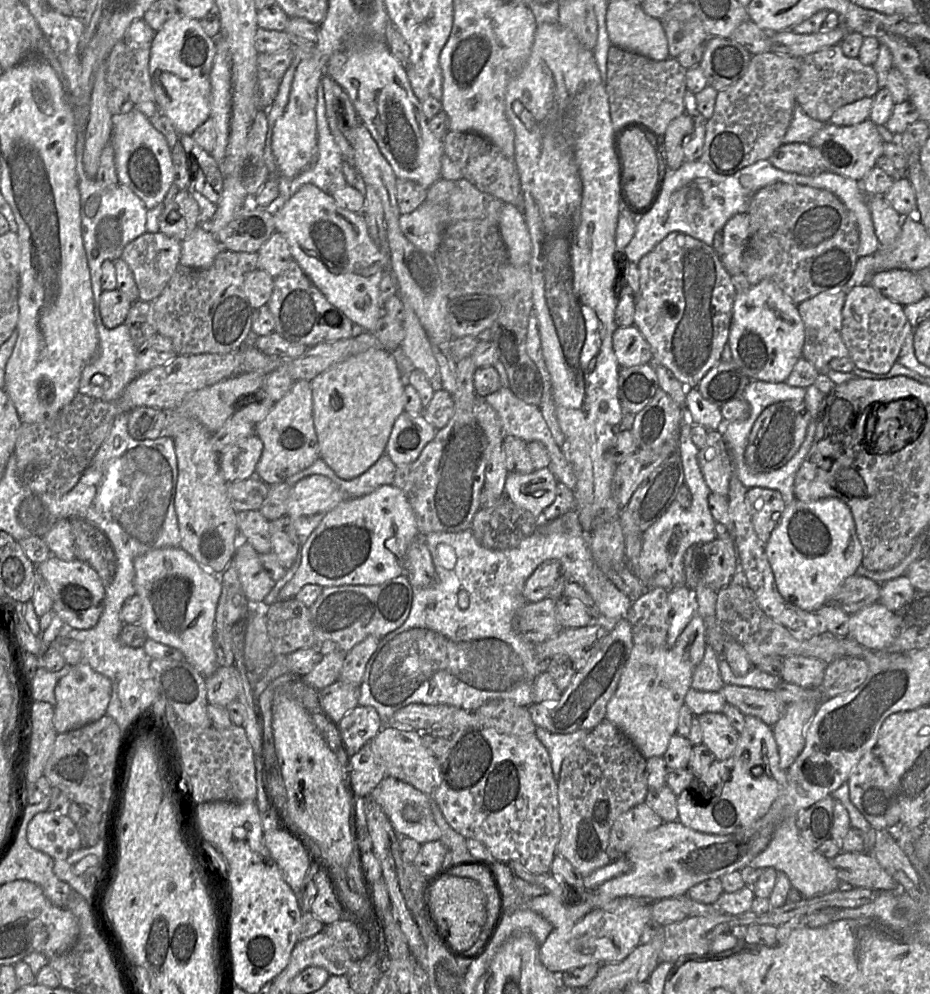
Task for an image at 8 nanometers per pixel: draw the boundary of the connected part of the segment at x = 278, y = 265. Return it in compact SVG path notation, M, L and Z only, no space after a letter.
M277 231L260 247L257 254L257 268L273 278L280 275L293 259L287 240Z

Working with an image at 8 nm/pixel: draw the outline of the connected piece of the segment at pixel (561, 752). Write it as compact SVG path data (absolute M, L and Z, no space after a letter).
M536 728L536 736L550 755L553 776L557 782L560 778L564 758L577 743L582 741L588 735L589 732L590 730L577 730L570 734L554 734L544 728Z

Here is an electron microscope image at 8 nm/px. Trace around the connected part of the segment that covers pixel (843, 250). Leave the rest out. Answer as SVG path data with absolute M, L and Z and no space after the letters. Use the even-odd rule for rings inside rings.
M777 182L758 190L751 198L747 214L750 219L750 236L743 254L742 273L751 285L762 280L774 281L783 292L796 304L828 290L841 290L853 275L858 260L859 229L855 217L850 213L843 202L832 192L799 184Z

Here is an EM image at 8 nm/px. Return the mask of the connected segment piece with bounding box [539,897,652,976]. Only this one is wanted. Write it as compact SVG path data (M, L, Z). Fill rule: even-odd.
M625 897L613 899L601 909L595 909L577 921L570 930L553 929L547 940L540 945L539 958L542 964L552 973L560 976L563 972L586 966L588 964L609 964L625 959L639 944L645 925L652 921L652 904L640 903L637 898Z

